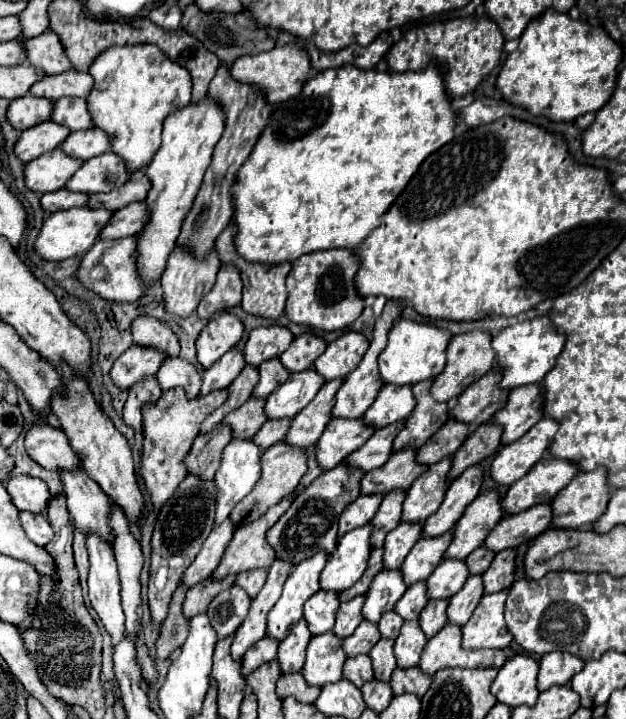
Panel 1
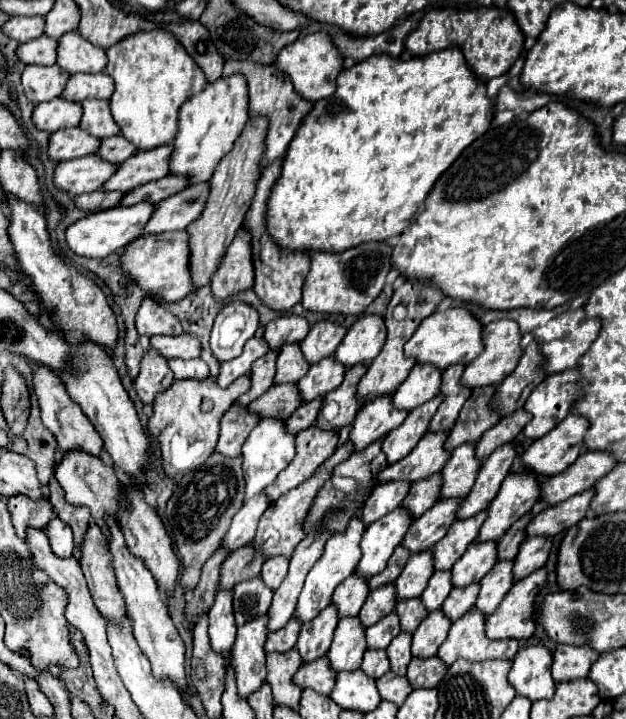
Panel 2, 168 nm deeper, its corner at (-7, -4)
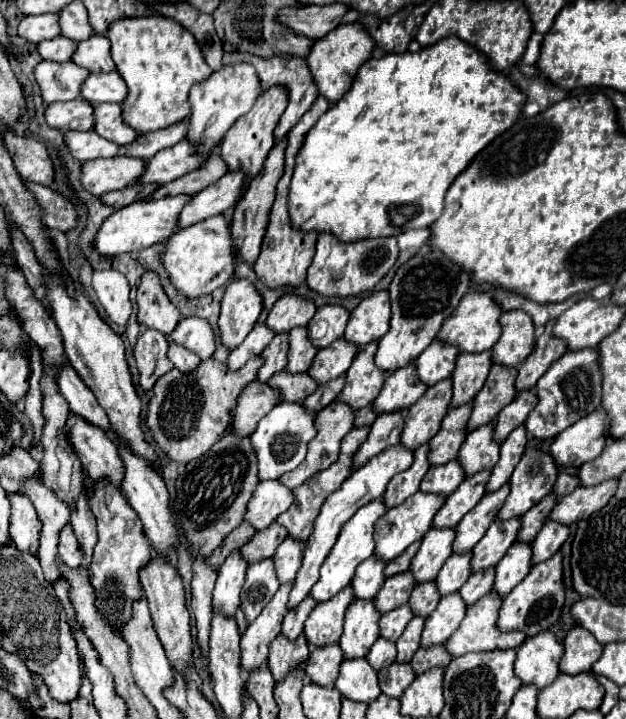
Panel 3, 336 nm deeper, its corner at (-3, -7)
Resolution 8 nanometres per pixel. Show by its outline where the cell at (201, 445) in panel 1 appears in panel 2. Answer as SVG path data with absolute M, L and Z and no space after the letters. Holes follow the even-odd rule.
M231 406L225 416L221 418L221 430L219 430L219 440L215 446L215 452L237 458L241 454L241 446L249 432L257 426L259 418L249 414L247 408L241 406Z

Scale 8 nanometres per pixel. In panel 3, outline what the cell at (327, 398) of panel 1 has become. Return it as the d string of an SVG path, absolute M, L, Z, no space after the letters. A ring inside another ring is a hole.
M377 341L367 345L363 351L359 351L353 365L347 371L347 383L339 399L349 403L353 409L361 409L373 403L375 395L379 395L385 383L383 371L379 371L379 367L375 367L373 361L375 351L377 351Z

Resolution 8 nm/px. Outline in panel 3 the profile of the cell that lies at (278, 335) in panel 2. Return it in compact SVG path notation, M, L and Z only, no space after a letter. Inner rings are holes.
M283 295L277 299L273 309L269 311L267 325L275 333L289 333L295 327L305 327L315 315L315 303L301 295Z

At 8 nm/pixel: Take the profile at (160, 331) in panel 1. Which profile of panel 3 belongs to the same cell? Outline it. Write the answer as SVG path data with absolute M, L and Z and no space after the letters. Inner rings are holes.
M151 271L141 275L141 283L137 289L137 305L137 321L143 327L157 329L165 335L171 335L171 331L177 327L177 321L181 317L179 309L169 301L159 277Z

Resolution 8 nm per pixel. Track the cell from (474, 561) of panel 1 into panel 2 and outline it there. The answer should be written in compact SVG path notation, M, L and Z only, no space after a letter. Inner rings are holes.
M531 514L519 518L499 540L497 540L497 560L513 560L519 552L519 542L525 538L525 524L531 520Z

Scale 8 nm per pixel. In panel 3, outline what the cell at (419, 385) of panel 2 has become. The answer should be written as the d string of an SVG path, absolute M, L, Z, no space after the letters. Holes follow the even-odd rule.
M431 343L423 351L423 355L419 355L419 359L415 361L419 379L427 385L435 385L437 381L449 377L455 367L457 355L459 351L455 351L455 347L443 347L443 343Z

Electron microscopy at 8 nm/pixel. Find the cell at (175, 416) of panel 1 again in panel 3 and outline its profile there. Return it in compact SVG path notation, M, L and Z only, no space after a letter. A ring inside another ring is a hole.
M257 355L249 359L239 371L231 371L227 363L211 357L207 361L201 361L199 367L195 367L197 371L189 375L175 369L167 371L167 375L163 375L155 383L147 409L147 425L167 457L179 463L189 463L193 459L199 459L215 441L219 441L221 435L231 429L237 397L257 377L261 365L263 357Z

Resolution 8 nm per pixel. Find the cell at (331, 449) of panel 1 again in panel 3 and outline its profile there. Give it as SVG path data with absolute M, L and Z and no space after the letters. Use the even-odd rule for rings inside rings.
M411 363L411 367L403 367L403 371L395 371L395 375L385 379L385 385L373 405L377 413L409 409L425 391L427 387L415 379L415 365Z

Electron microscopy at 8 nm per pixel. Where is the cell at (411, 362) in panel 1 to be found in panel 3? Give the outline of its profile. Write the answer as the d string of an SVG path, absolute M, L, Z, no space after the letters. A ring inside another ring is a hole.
M471 291L461 299L455 313L451 313L443 321L443 327L437 339L445 343L455 343L461 351L467 351L467 353L481 353L485 349L491 349L499 341L499 315L501 313L503 313L501 305L493 299L489 291Z

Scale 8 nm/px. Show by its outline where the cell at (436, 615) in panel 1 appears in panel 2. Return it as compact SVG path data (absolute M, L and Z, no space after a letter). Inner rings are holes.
M471 584L467 588L453 588L451 594L447 596L447 600L443 602L441 610L443 614L453 622L457 618L461 618L467 610L471 610L471 606L475 604L479 592L479 584Z

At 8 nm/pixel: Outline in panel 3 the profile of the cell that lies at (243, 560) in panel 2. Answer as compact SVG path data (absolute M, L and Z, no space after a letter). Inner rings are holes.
M271 523L271 527L263 529L263 531L257 531L253 535L253 539L243 545L243 555L247 561L261 561L265 557L273 557L275 555L275 549L279 547L279 543L283 543L287 537L287 531L279 525L279 523Z

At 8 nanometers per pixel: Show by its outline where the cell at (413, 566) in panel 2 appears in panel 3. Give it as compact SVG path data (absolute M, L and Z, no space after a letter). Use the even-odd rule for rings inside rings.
M429 529L425 533L421 541L421 549L417 551L411 563L411 571L417 583L435 579L435 575L439 573L439 567L443 567L447 557L451 557L453 553L453 541L455 541L455 529L447 529L447 531Z

